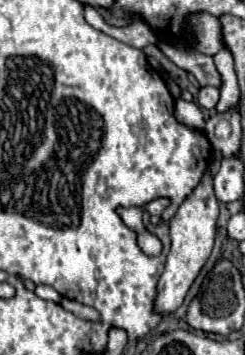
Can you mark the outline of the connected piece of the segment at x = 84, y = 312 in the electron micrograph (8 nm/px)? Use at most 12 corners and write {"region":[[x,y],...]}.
{"region":[[63,299],[61,307],[81,319],[99,321],[93,307]]}

